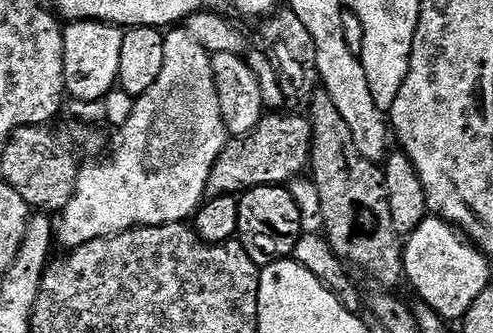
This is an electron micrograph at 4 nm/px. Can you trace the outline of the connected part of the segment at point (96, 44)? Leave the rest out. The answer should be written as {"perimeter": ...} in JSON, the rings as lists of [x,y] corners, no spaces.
{"perimeter":[[[72,22],[63,27],[65,91],[76,102],[98,102],[116,89],[124,31],[104,22]]]}

